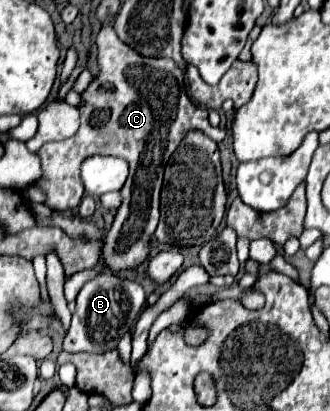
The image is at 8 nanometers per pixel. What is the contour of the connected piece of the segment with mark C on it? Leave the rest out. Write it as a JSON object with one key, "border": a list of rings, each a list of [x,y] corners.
{"border":[[[105,24],[97,34],[99,76],[89,84],[83,98],[81,128],[75,136],[59,142],[47,142],[39,150],[43,180],[37,182],[47,194],[47,206],[55,212],[73,210],[83,196],[81,162],[89,156],[119,156],[129,162],[129,178],[121,190],[123,204],[115,214],[109,236],[103,240],[101,260],[111,274],[135,270],[149,256],[149,242],[159,222],[159,192],[163,170],[187,130],[201,130],[215,142],[221,142],[226,129],[213,127],[207,120],[207,108],[191,102],[185,88],[185,74],[171,58],[145,58],[119,40],[115,28]]]}

